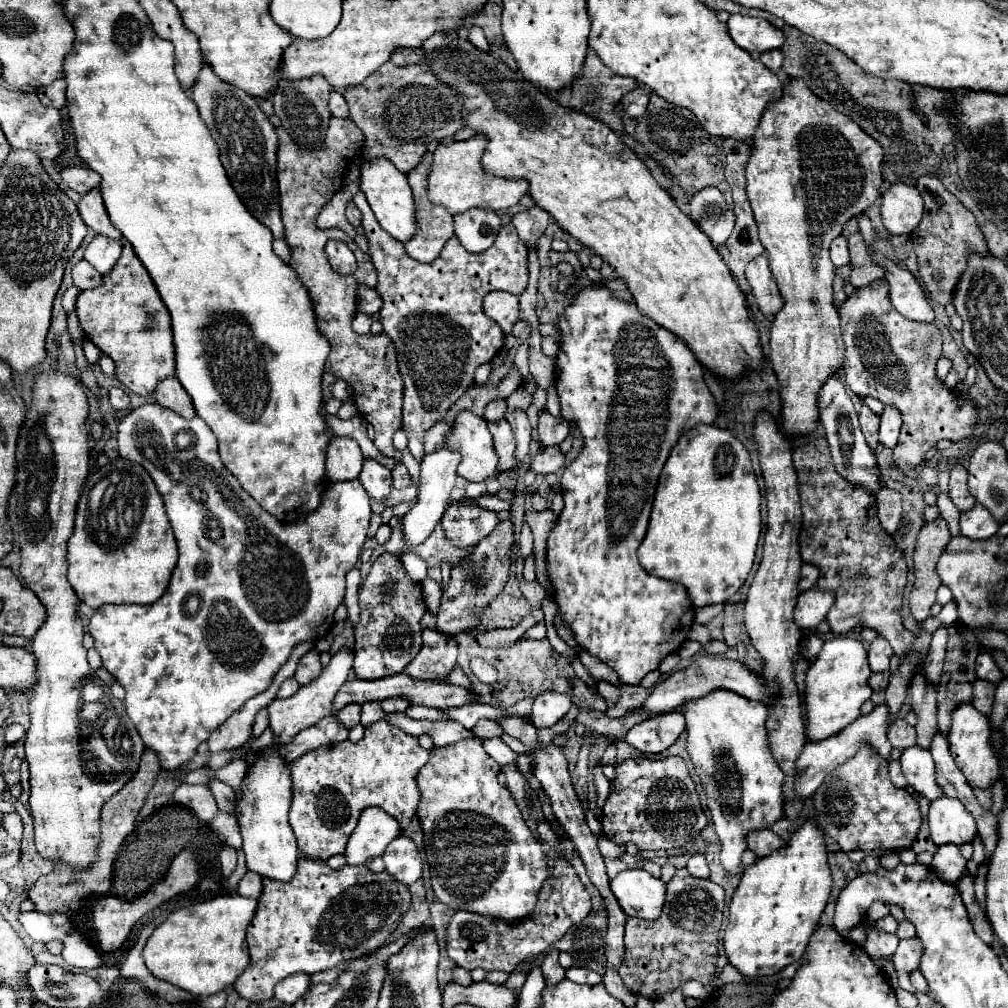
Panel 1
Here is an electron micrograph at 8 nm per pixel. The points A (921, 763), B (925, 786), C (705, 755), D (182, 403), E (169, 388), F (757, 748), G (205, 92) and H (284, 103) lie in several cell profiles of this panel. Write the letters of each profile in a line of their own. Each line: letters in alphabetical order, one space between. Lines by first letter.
A B
C F
D E
G
H

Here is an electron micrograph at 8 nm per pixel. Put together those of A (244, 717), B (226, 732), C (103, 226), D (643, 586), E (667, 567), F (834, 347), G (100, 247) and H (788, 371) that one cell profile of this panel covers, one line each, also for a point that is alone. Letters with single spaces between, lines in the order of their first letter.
A B
C
D
E
F H
G

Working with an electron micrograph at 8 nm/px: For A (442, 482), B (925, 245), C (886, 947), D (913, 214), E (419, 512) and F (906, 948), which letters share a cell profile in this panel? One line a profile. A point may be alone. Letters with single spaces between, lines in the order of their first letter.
A E
B
C
D
F

